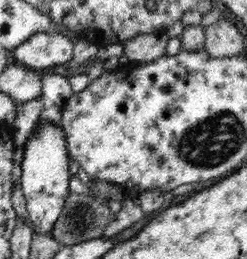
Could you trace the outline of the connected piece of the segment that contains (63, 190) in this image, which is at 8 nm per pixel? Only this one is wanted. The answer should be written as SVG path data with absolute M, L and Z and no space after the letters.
M38 123L36 131L20 150L22 174L20 185L26 198L29 226L33 233L51 235L55 223L62 216L69 196L69 154L67 141L60 124Z

